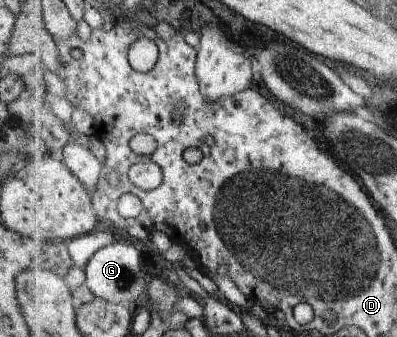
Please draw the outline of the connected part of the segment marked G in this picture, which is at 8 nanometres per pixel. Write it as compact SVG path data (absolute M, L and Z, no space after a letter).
M115 241L99 249L84 268L86 283L98 298L105 299L110 303L132 304L138 297L146 293L148 282L144 279L142 271L142 255L138 247L128 245L122 241Z

